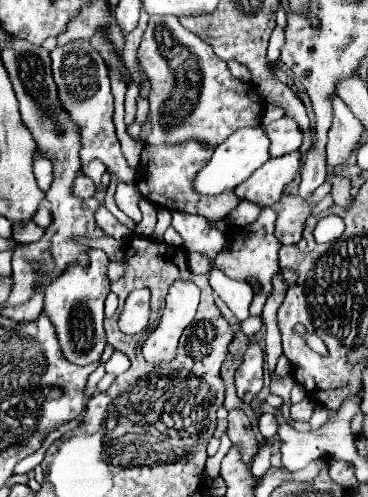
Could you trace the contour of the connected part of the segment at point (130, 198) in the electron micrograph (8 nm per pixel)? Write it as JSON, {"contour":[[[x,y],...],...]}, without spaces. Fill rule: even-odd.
{"contour":[[[120,184],[116,188],[116,206],[126,214],[130,216],[134,222],[140,222],[142,220],[142,214],[140,214],[140,208],[138,208],[138,202],[142,200],[142,194],[136,192],[136,188],[130,188],[126,184]]]}

